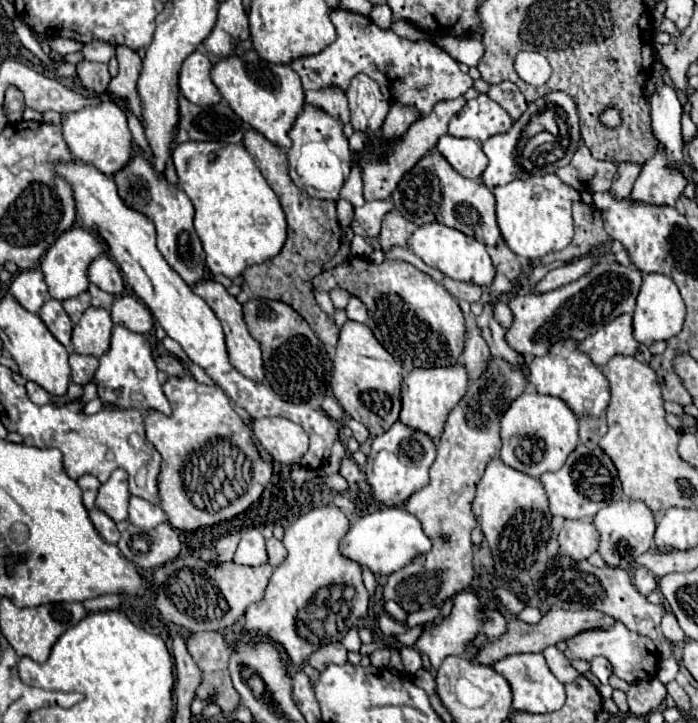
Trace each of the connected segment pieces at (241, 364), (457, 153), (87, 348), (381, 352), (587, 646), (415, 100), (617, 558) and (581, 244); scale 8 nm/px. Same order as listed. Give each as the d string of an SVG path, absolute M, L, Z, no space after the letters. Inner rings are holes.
M202 280L194 286L194 292L206 300L206 304L214 310L214 314L218 316L218 320L222 322L224 334L226 334L226 346L228 346L228 354L230 360L234 364L234 368L238 372L242 372L244 376L252 376L252 380L264 380L264 368L262 368L262 352L260 352L260 344L250 336L244 318L242 318L242 306L236 302L234 296L228 294L228 290L216 282L216 280Z
M444 134L438 140L436 150L444 154L444 158L452 164L454 170L458 170L462 176L470 180L480 180L482 172L488 166L488 158L478 140L454 138L450 134Z
M90 306L80 318L80 322L74 326L74 332L72 332L74 350L96 358L102 356L110 348L112 326L114 324L108 310Z
M346 320L346 324L340 328L340 340L336 346L332 392L340 402L340 406L344 408L344 412L368 428L370 438L360 446L360 450L366 456L370 454L372 440L384 434L398 420L400 380L402 380L402 366L386 352L386 348L376 340L372 330L366 324Z
M616 622L612 630L608 632L582 632L580 636L574 636L572 640L566 642L566 656L572 660L592 660L596 656L606 656L614 668L614 674L630 684L640 682L640 680L650 680L656 676L656 662L658 662L658 652L656 646L650 638L640 636L636 632L630 632L622 622Z
M340 8L332 12L332 20L338 30L338 40L314 56L290 62L290 66L300 74L304 90L320 90L326 86L340 86L346 90L352 76L364 72L380 84L388 100L410 104L420 112L420 116L426 116L436 100L450 100L472 88L474 80L460 72L458 62L428 40L410 42L396 36L392 30L380 30L370 18Z
M622 498L606 508L602 508L594 516L596 530L600 532L600 548L598 552L606 560L608 566L624 568L628 570L632 566L632 560L640 554L644 554L648 548L654 546L654 530L656 530L656 520L652 510L642 502L642 500L628 500Z
M582 200L574 202L572 216L574 216L574 228L576 228L576 234L574 234L572 242L560 252L552 252L544 258L530 260L532 268L540 266L540 264L550 264L554 260L572 262L572 260L584 258L592 248L598 248L598 246L610 242L610 236L606 234L604 226L602 226L602 214L596 206L584 204Z

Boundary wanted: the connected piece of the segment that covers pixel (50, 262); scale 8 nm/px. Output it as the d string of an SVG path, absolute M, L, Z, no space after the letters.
M72 226L70 230L66 230L46 252L46 256L42 258L42 272L44 272L44 278L46 278L46 284L48 284L48 292L52 298L56 300L66 300L66 298L74 298L78 296L80 292L88 290L88 266L94 258L98 258L100 254L104 252L100 240L96 234L92 234L90 230L86 228L80 228L80 226Z

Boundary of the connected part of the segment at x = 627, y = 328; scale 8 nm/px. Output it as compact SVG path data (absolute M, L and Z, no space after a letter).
M622 314L590 338L580 342L580 350L586 352L598 366L604 366L614 354L634 356L638 342L632 334L632 314Z

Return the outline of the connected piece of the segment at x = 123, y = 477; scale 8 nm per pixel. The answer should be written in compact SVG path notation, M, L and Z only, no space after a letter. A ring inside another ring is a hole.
M116 468L106 484L100 486L96 506L104 510L114 522L122 522L128 518L128 474L122 468Z

